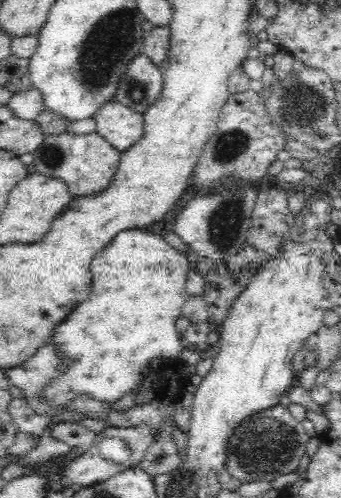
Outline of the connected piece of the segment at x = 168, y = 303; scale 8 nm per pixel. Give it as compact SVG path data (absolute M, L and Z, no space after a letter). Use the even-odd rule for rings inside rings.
M149 229L125 230L118 232L109 241L109 244L93 257L90 266L92 288L89 299L79 303L79 306L76 306L73 312L67 316L65 322L62 322L62 326L59 326L53 334L52 344L55 345L57 349L63 350L61 354L65 354L63 358L67 358L67 360L65 360L65 363L67 363L67 372L65 372L65 374L59 374L55 380L51 380L51 384L49 384L49 386L43 390L43 394L41 394L41 399L47 401L51 407L64 405L79 395L91 395L94 399L114 403L116 400L119 400L125 392L129 392L132 388L135 388L140 379L139 374L141 374L144 365L147 365L151 358L161 356L161 358L172 359L173 357L179 357L181 352L186 348L186 344L179 338L176 324L177 319L182 315L182 308L189 298L189 294L186 291L186 282L189 272L193 270L191 270L192 266L186 255L175 246L171 246L170 244L169 246L163 246L163 244L167 244L163 236L159 238L155 232L149 232Z

